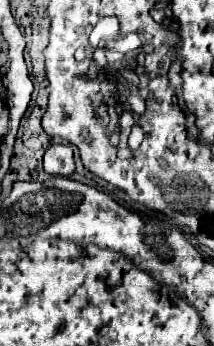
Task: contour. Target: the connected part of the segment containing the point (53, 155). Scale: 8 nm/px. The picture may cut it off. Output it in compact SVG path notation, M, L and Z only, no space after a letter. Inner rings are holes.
M66 144L50 146L44 154L44 172L50 176L70 176L74 172L72 148Z

